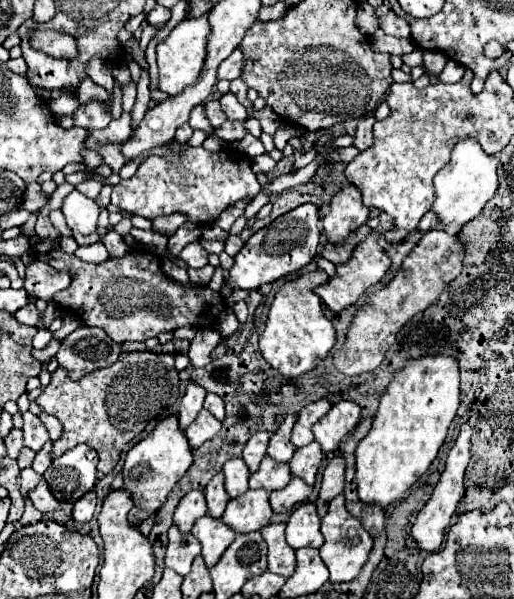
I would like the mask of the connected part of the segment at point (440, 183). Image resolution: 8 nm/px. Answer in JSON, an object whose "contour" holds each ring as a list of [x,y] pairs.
{"contour":[[[476,139],[460,141],[452,149],[450,163],[434,177],[436,199],[432,203],[432,211],[436,213],[438,221],[442,225],[448,225],[448,223],[466,225],[468,221],[478,217],[486,201],[496,195],[496,189],[498,189],[496,169],[498,169],[498,155],[486,155]]]}

